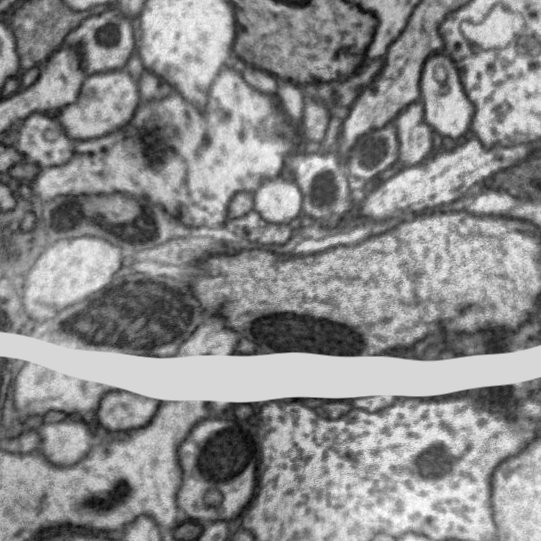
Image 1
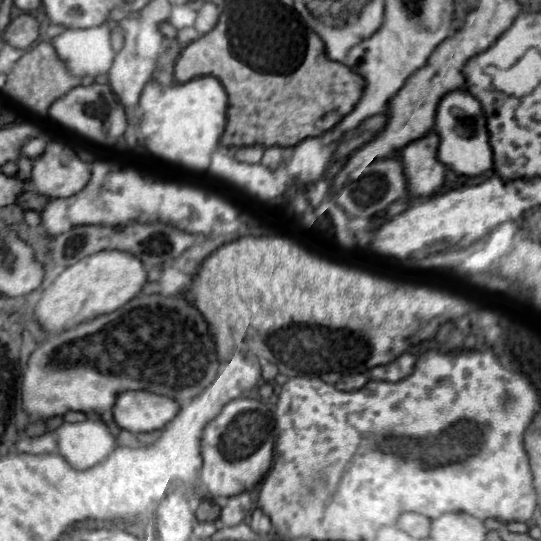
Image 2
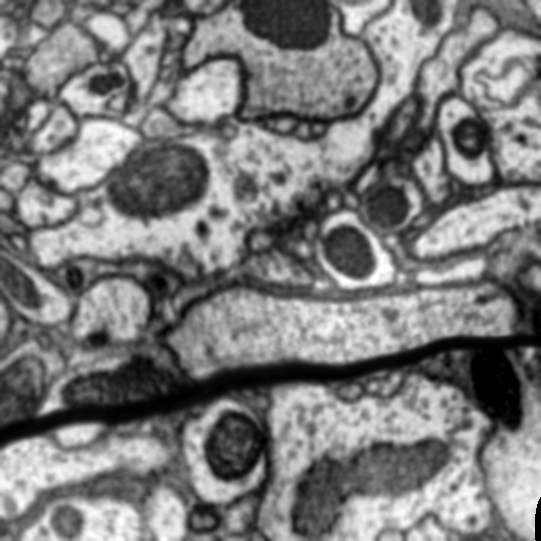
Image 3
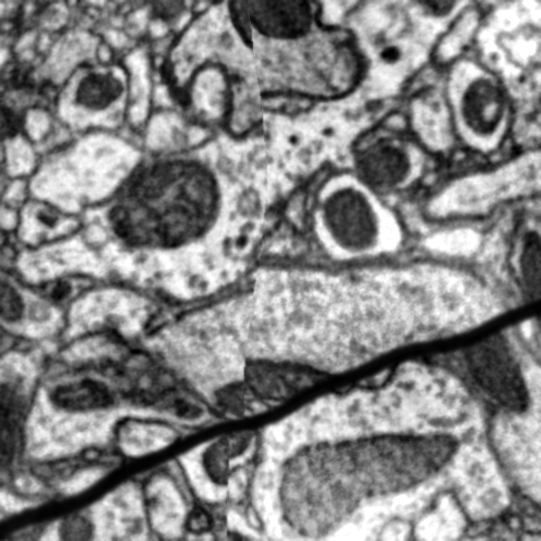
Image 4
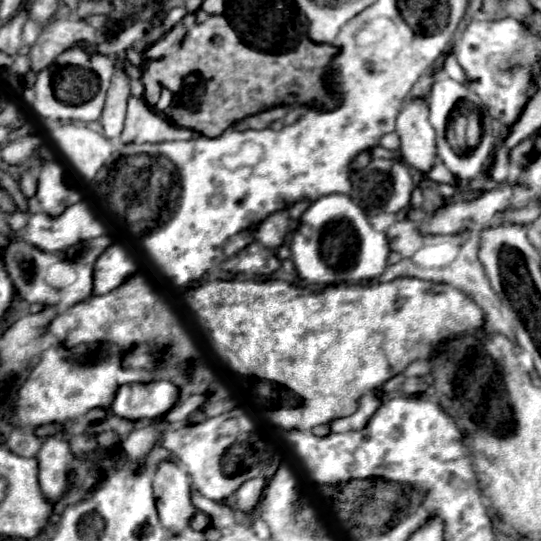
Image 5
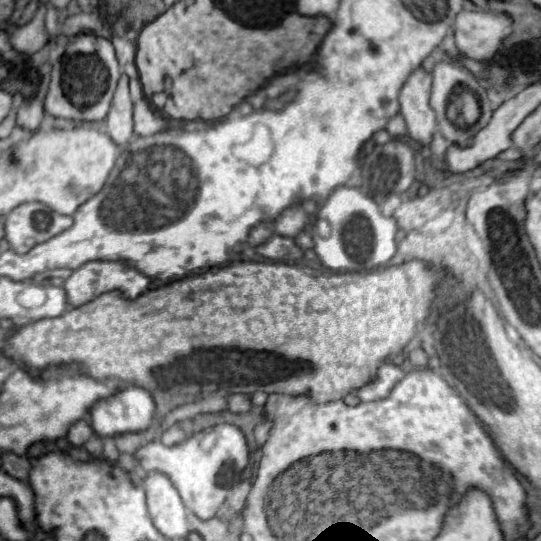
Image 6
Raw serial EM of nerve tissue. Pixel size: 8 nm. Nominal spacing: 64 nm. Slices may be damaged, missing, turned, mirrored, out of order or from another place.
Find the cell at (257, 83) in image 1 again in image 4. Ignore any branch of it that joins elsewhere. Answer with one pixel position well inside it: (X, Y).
(269, 102)

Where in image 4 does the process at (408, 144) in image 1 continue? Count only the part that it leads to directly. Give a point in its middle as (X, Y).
(430, 119)

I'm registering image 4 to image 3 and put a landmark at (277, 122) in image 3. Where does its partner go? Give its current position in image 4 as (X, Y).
(268, 105)

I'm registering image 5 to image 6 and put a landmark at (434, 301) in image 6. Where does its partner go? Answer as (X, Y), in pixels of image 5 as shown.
(436, 327)

